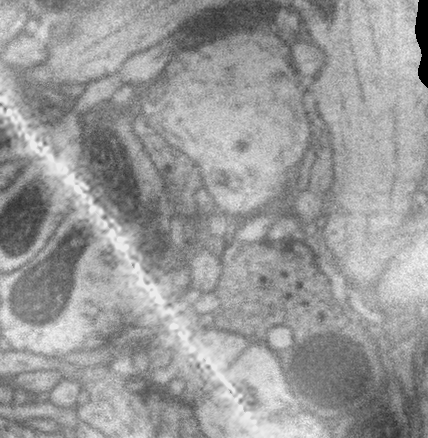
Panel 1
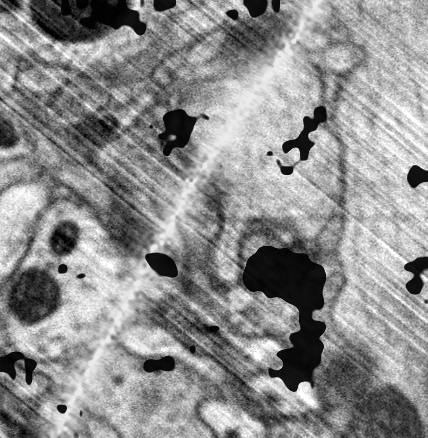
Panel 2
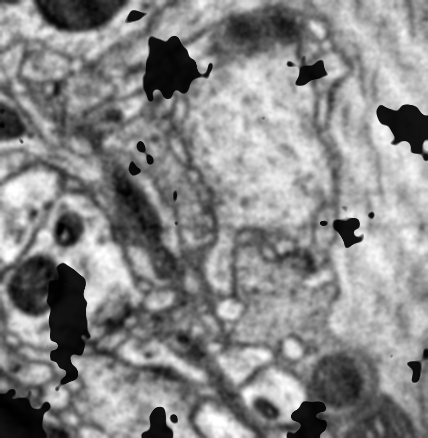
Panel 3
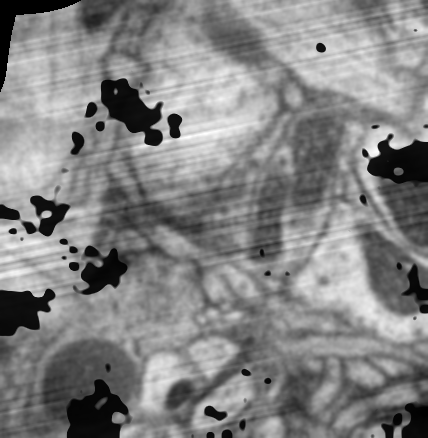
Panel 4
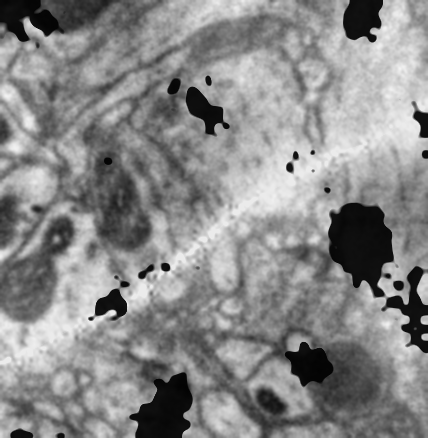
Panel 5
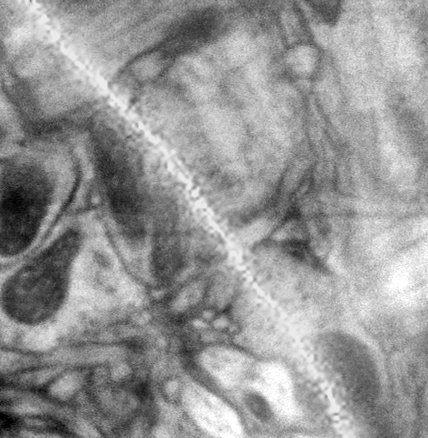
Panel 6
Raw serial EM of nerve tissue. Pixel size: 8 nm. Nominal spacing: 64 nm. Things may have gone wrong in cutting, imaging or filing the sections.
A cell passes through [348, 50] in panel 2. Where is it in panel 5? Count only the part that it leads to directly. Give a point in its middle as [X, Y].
[314, 73]

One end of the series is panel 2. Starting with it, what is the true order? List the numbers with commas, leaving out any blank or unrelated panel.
2, 3, 5, 1, 6, 4

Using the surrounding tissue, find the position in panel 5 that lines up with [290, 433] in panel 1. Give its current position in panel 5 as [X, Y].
[310, 437]

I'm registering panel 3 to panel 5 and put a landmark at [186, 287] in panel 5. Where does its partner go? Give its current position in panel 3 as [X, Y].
[179, 294]

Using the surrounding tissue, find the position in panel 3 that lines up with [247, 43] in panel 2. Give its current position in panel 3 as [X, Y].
[252, 33]

